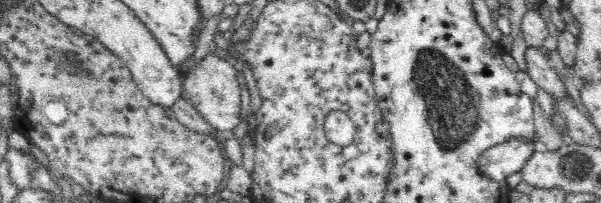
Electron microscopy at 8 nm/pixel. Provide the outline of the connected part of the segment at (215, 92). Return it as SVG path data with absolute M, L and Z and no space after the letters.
M207 53L192 70L183 73L182 93L197 111L217 131L229 131L239 125L241 118L241 85L237 79L237 70L232 61Z

